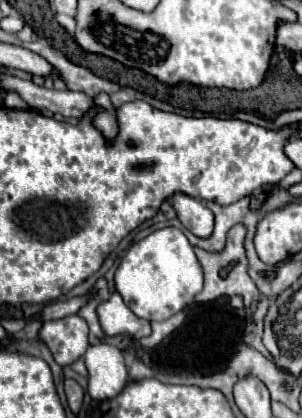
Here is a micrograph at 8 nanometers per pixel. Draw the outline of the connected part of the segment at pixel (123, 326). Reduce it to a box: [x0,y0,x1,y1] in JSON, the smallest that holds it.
[98,293,150,339]

